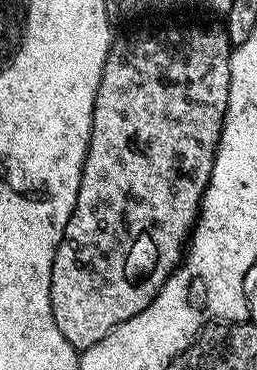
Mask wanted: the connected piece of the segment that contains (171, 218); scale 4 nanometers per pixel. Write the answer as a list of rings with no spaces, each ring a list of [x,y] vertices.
[[[194,25],[191,29],[166,29],[163,33],[150,33],[147,37],[134,37],[131,41],[115,40],[108,51],[108,59],[104,63],[104,71],[100,75],[100,87],[96,91],[94,110],[92,111],[92,131],[88,151],[82,168],[80,191],[76,195],[76,207],[68,219],[62,232],[60,243],[56,247],[56,259],[52,259],[52,279],[50,280],[50,298],[52,313],[60,333],[72,347],[85,351],[108,331],[120,327],[132,315],[140,315],[152,299],[164,287],[166,280],[174,274],[174,270],[182,263],[188,248],[191,233],[198,219],[198,211],[202,207],[202,196],[210,182],[214,170],[214,156],[218,150],[218,140],[222,134],[222,124],[226,118],[228,107],[228,87],[230,86],[230,54],[232,46],[225,28],[201,29]]]

